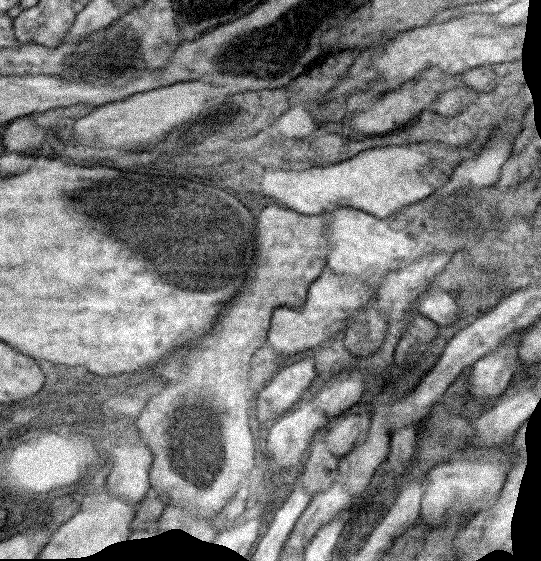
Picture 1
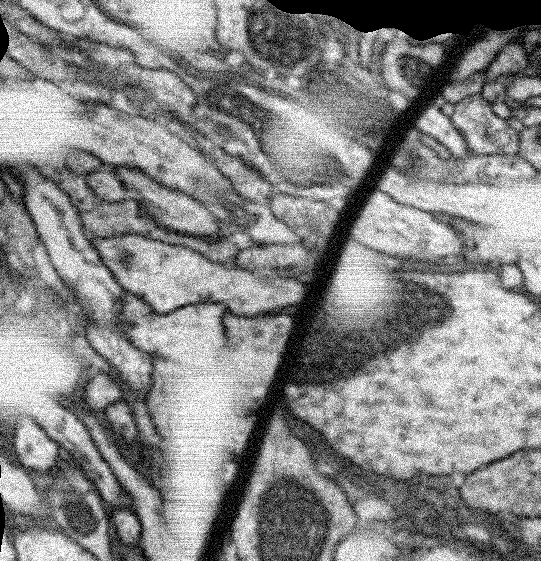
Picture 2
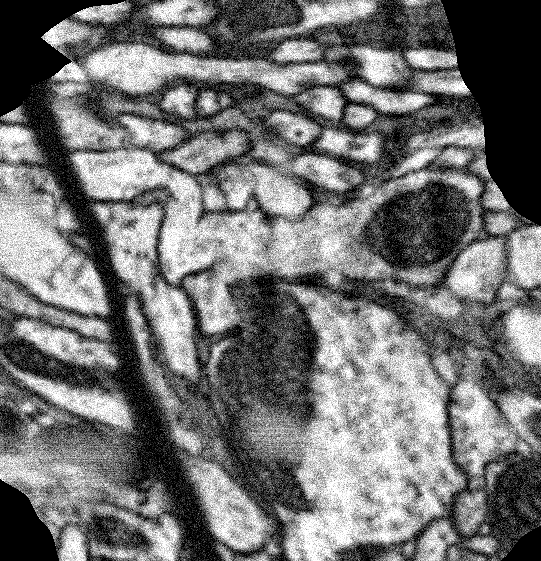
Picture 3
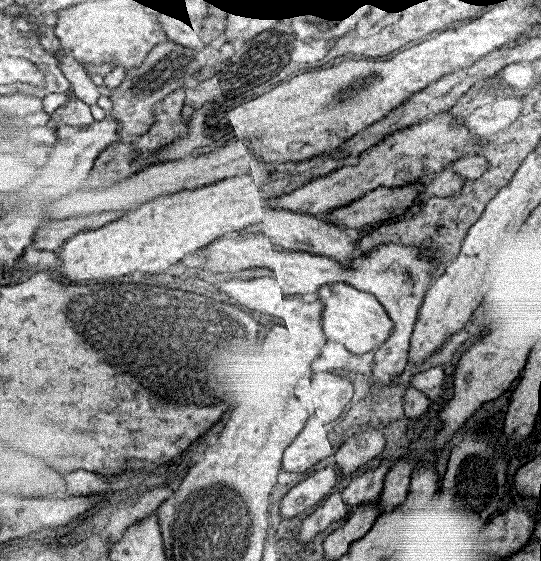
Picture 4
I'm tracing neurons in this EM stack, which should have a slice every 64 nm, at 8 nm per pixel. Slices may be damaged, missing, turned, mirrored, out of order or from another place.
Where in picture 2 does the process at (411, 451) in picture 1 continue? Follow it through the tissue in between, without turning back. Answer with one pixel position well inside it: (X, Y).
(128, 529)

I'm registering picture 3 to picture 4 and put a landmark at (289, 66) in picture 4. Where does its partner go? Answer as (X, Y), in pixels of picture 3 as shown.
(60, 419)

